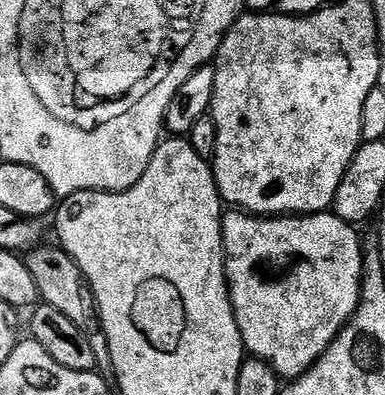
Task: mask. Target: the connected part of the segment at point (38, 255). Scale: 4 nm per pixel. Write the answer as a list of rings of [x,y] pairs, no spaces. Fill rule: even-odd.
[[[55,244],[46,246],[30,251],[29,257],[26,259],[27,268],[32,273],[33,280],[36,281],[39,289],[40,299],[46,305],[57,308],[57,312],[69,316],[69,320],[73,320],[73,324],[77,324],[77,328],[89,340],[89,348],[93,348],[96,367],[102,373],[110,373],[112,366],[109,340],[105,336],[99,320],[99,306],[95,303],[95,294],[88,286],[86,278],[83,277],[81,268],[73,258],[67,255],[66,250]]]

